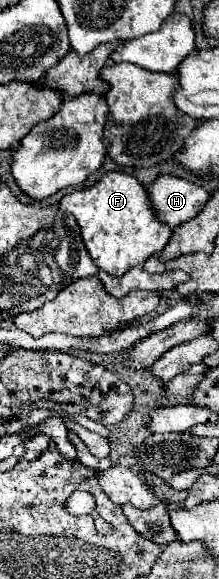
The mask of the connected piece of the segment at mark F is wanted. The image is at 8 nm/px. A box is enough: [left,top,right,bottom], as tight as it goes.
[58,172,172,276]

